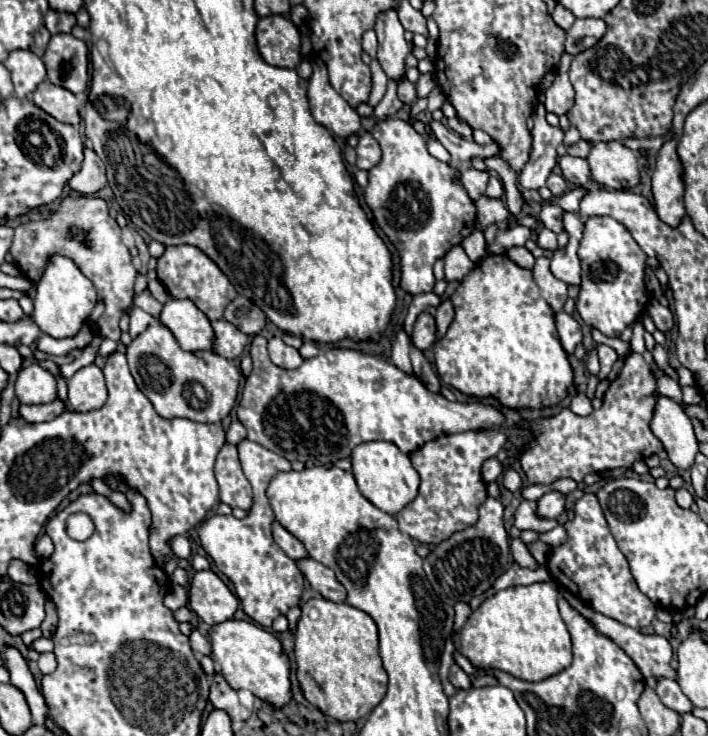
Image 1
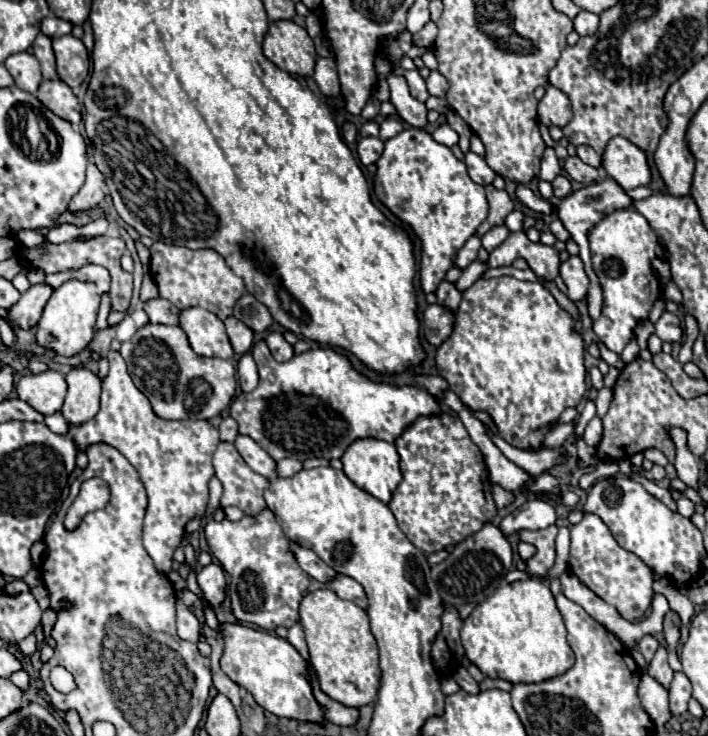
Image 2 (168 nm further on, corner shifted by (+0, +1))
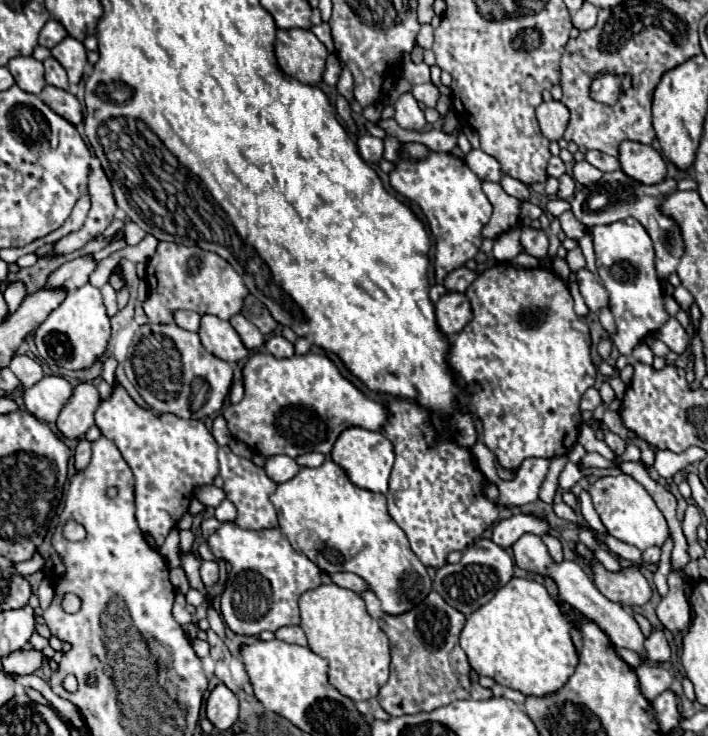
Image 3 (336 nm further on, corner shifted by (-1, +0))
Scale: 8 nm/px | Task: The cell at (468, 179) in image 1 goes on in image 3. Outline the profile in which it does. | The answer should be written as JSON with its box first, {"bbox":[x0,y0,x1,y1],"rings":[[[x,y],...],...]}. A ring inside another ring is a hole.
{"bbox":[465,149,503,181],"rings":[[[471,149],[471,153],[465,155],[465,163],[481,181],[501,181],[503,177],[499,161],[491,155],[485,155],[481,149]]]}

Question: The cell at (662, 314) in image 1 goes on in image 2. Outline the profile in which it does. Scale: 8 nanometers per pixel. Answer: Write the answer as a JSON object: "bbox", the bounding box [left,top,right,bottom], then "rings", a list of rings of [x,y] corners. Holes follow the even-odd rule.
{"bbox":[656,312,682,342],"rings":[[[664,312],[660,316],[660,320],[656,322],[656,336],[662,338],[664,342],[680,342],[680,338],[682,338],[680,318],[672,312]]]}

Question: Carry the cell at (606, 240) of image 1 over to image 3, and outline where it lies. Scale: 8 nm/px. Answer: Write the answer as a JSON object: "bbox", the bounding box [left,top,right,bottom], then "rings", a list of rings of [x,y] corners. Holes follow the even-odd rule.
{"bbox":[591,217,669,355],"rings":[[[633,217],[609,225],[597,225],[591,233],[597,275],[609,291],[611,313],[617,323],[617,333],[611,337],[611,341],[621,355],[629,355],[633,347],[643,341],[643,337],[661,329],[669,319],[669,313],[665,311],[663,303],[661,281],[655,271],[653,243],[643,225],[637,223],[637,219]]]}

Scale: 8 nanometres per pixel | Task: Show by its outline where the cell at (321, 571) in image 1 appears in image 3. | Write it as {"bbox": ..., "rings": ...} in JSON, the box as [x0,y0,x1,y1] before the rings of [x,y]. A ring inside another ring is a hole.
{"bbox":[361,591,471,717],"rings":[[[365,591],[361,597],[369,615],[381,625],[391,641],[391,675],[377,695],[381,707],[391,717],[433,711],[451,701],[471,697],[471,667],[467,655],[459,647],[459,633],[465,625],[463,613],[449,607],[437,591],[431,591],[413,611],[405,611],[405,615],[385,615],[385,611],[381,611],[381,601],[373,591]]]}

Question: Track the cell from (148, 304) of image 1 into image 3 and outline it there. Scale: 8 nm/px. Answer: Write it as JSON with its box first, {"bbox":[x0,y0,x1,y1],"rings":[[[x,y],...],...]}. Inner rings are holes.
{"bbox":[175,311,201,331],"rings":[[[177,311],[175,313],[175,323],[187,331],[199,331],[201,325],[201,315],[195,311]]]}

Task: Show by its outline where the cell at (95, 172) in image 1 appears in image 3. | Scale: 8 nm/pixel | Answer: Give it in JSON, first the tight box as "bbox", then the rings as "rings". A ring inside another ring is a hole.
{"bbox":[41,193,89,243],"rings":[[[85,193],[85,197],[81,197],[81,199],[77,201],[77,205],[73,207],[73,211],[71,211],[69,219],[65,221],[65,225],[63,225],[61,229],[49,233],[49,235],[43,237],[41,241],[43,241],[43,243],[57,243],[61,237],[65,237],[65,235],[69,235],[69,233],[73,233],[73,231],[79,231],[79,229],[83,227],[85,219],[87,219],[87,213],[89,213],[89,195]]]}

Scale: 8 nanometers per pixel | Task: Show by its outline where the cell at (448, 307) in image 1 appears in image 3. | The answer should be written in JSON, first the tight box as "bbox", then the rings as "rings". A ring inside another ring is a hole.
{"bbox":[443,267,477,293],"rings":[[[459,267],[459,269],[453,269],[453,271],[443,279],[443,285],[447,287],[447,291],[459,291],[459,293],[463,293],[463,291],[473,283],[475,277],[477,277],[475,271],[467,269],[467,267]]]}

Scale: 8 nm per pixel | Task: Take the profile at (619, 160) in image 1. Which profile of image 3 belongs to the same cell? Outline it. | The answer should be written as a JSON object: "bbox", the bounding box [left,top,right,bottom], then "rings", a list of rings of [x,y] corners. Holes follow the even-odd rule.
{"bbox":[619,141,667,185],"rings":[[[625,141],[619,149],[621,169],[639,183],[655,185],[665,179],[667,163],[651,145],[643,145],[637,141]]]}

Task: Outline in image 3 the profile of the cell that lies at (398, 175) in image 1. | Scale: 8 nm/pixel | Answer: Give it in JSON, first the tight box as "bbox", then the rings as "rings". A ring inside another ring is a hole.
{"bbox":[385,137,491,283],"rings":[[[385,137],[385,159],[397,165],[389,175],[391,187],[409,201],[417,203],[427,217],[429,229],[435,237],[435,275],[437,283],[443,283],[449,271],[465,265],[481,249],[481,229],[491,217],[491,203],[481,191],[477,175],[473,175],[463,159],[451,153],[431,151],[421,161],[403,161],[399,151],[401,143],[395,137]]]}

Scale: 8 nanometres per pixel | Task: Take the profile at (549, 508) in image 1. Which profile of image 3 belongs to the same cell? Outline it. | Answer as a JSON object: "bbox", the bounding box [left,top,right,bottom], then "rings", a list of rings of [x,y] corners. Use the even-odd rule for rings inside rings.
{"bbox":[491,515,549,549],"rings":[[[513,515],[493,527],[493,537],[491,541],[497,543],[499,547],[509,549],[523,533],[535,533],[535,535],[545,535],[549,531],[549,525],[533,515]]]}

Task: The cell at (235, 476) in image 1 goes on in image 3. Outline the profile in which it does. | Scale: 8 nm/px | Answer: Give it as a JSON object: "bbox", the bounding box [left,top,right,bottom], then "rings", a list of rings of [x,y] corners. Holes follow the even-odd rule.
{"bbox":[219,447,277,531],"rings":[[[219,447],[219,465],[221,465],[221,477],[225,481],[223,491],[227,499],[233,501],[233,505],[237,507],[235,525],[239,525],[241,529],[255,529],[255,531],[277,527],[277,513],[269,501],[269,495],[275,491],[277,483],[265,473],[265,469],[257,467],[249,459],[235,455],[229,447]]]}

